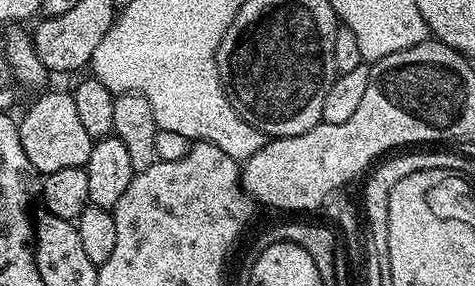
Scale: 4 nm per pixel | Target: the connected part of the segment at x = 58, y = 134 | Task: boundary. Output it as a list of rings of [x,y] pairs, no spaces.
[[[42,92],[37,102],[19,117],[17,130],[23,143],[23,151],[27,151],[27,159],[31,159],[34,170],[38,174],[64,171],[67,167],[84,169],[91,159],[91,147],[95,140],[82,126],[75,108],[72,92]]]

